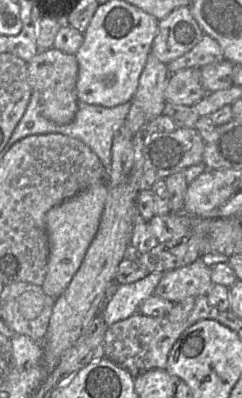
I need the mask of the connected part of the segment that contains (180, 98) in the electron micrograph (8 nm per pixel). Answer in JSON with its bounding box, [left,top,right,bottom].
[165,67,207,107]

